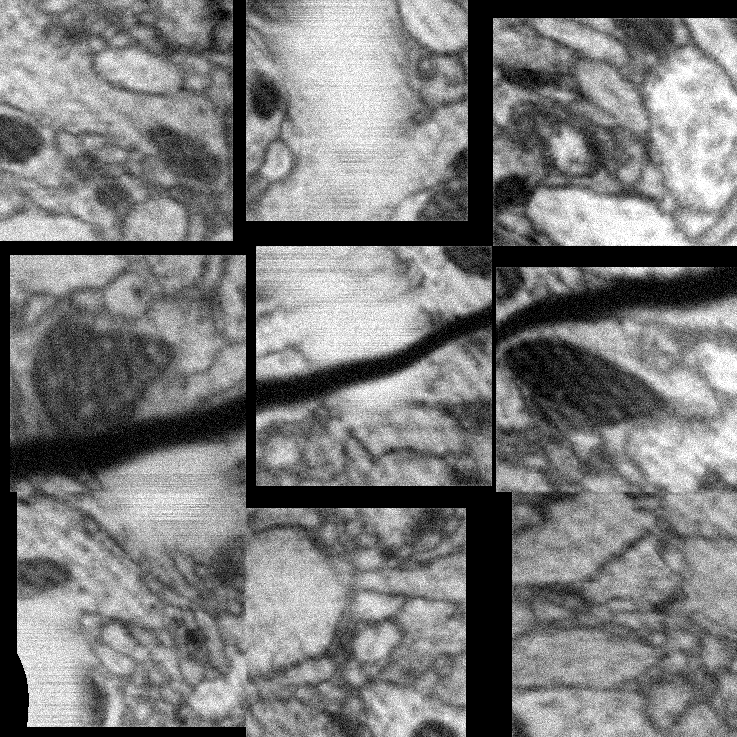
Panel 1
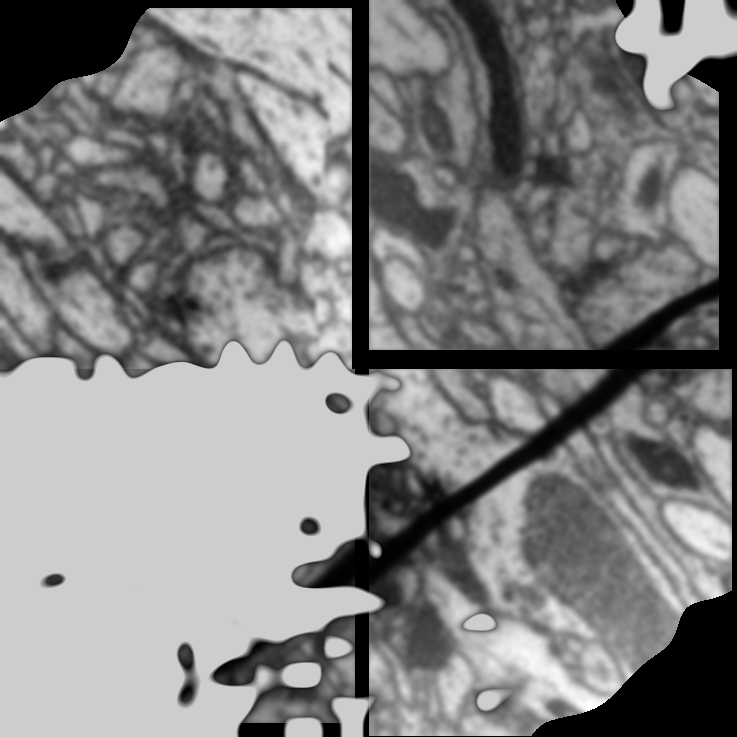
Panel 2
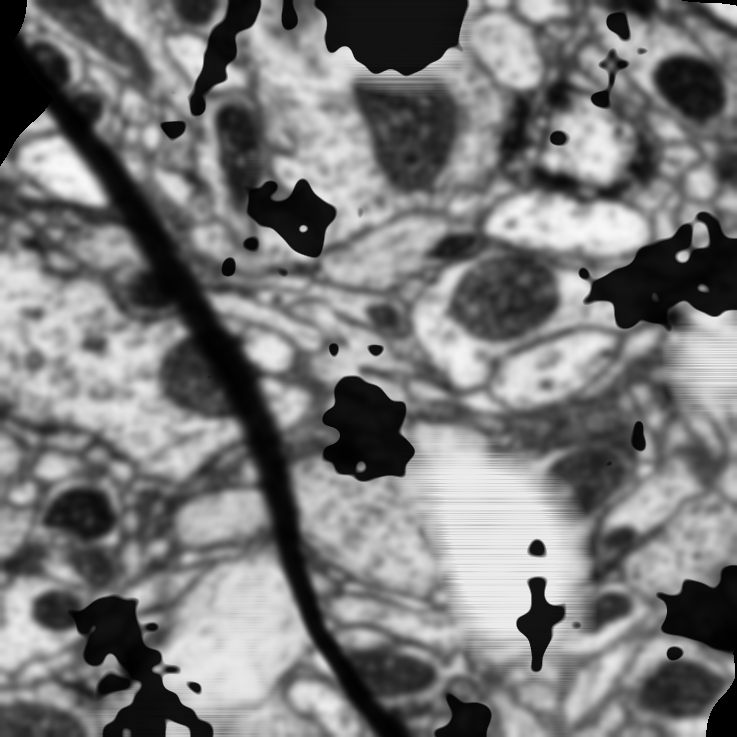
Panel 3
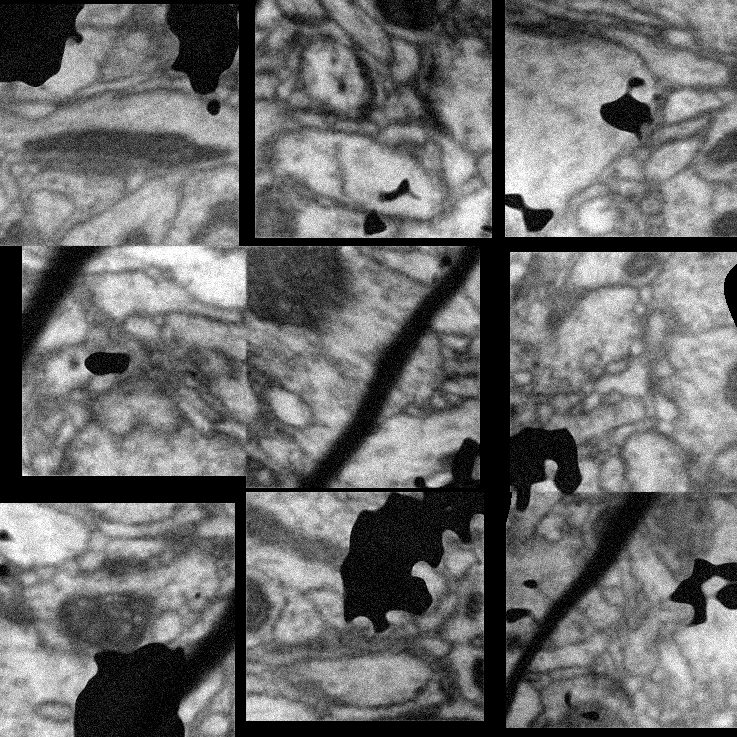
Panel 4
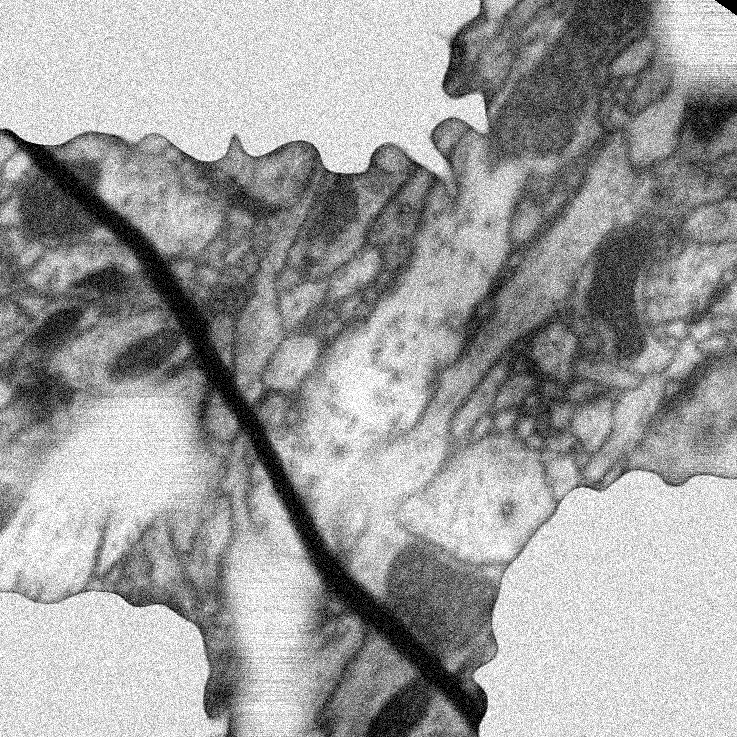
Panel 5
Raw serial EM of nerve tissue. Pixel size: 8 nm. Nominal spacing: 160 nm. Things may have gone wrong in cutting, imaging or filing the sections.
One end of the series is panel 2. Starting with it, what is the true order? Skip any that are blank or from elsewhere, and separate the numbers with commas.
2, 5, 1, 4, 3

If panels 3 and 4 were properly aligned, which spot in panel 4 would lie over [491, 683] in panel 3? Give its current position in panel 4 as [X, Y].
[596, 412]

